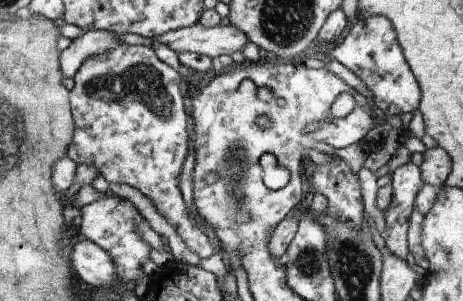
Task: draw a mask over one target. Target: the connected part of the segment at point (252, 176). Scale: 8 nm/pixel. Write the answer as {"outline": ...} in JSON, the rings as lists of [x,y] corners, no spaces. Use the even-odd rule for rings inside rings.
{"outline":[[[274,60],[246,61],[224,73],[212,73],[210,81],[203,88],[191,90],[190,98],[192,118],[196,125],[196,163],[192,171],[194,211],[197,218],[213,230],[238,230],[242,224],[250,224],[252,220],[248,220],[248,210],[260,210],[266,220],[258,220],[258,224],[264,222],[268,230],[276,228],[279,225],[274,224],[276,220],[282,222],[292,209],[309,197],[304,185],[302,164],[308,148],[313,148],[314,142],[325,142],[336,148],[360,143],[377,126],[381,117],[366,96],[342,82],[336,74],[325,67],[310,69],[301,61],[286,61],[285,64],[277,64]],[[262,86],[268,87],[274,95],[269,102],[262,102],[256,96],[256,90]],[[342,92],[352,94],[356,107],[346,117],[332,118],[332,104]],[[276,98],[283,98],[285,105],[280,106]],[[260,116],[270,120],[268,130],[260,128]],[[310,124],[316,124],[318,128],[306,132],[306,126]],[[264,152],[272,153],[278,165],[290,172],[290,180],[282,188],[271,190],[264,185],[264,168],[260,164],[260,156]],[[208,174],[219,176],[219,183],[215,186],[208,184]]]}

